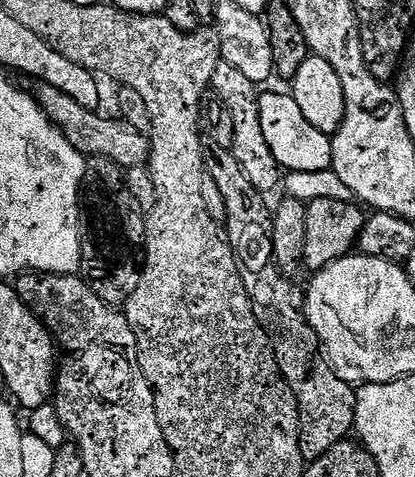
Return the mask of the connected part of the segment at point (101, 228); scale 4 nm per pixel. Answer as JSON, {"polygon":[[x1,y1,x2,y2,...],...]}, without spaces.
{"polygon":[[90,156,84,161,84,173,80,183,80,272,83,280,92,286,94,294,98,294,102,302,113,306,127,305,130,294,138,290,140,273,144,270,146,220,130,196,125,173,125,169,110,162,110,158]]}

